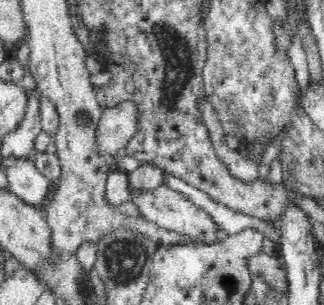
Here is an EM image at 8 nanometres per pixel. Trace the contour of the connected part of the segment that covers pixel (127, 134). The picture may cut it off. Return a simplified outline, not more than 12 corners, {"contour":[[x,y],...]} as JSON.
{"contour":[[138,107],[104,108],[95,134],[98,154],[122,154],[138,132]]}

